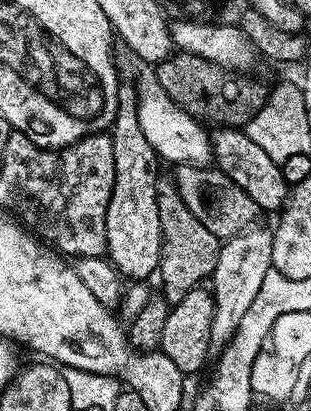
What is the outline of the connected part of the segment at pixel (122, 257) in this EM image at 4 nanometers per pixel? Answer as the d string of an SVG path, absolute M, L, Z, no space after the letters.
M119 84L116 115L109 130L114 152L114 186L106 212L106 252L108 260L123 278L146 277L162 263L160 210L156 207L156 183L160 158L152 143L140 131L138 90L133 84Z

